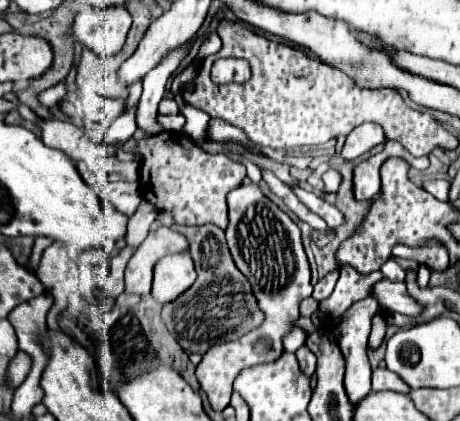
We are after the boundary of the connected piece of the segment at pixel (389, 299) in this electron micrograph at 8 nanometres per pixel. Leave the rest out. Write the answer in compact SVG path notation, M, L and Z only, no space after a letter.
M383 279L375 289L375 297L377 297L379 305L389 311L409 315L409 317L417 317L423 313L423 305L417 303L409 295L405 283L393 283L389 279Z

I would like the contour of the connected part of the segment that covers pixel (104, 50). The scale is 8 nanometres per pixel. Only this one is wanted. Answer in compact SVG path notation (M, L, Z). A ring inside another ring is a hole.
M87 7L77 13L73 33L83 47L101 59L111 59L125 45L129 27L131 15L125 7L113 7L109 11Z

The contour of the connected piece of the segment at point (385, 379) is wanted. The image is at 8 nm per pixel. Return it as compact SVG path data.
M379 367L373 371L373 391L399 391L399 393L409 393L409 387L399 379L399 375L393 375L389 369Z

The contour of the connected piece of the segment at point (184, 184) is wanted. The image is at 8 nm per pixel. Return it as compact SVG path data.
M165 131L161 135L127 141L125 151L135 151L143 157L139 183L143 199L153 203L157 211L169 211L173 223L177 225L205 225L213 223L221 229L227 229L227 203L225 195L239 187L245 179L245 167L233 163L225 155L211 155L199 149L189 137L175 131Z

